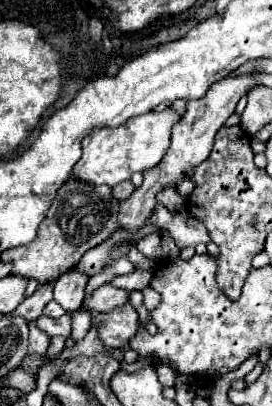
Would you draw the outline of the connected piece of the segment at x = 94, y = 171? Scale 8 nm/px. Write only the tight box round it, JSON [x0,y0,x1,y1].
[69,108,181,186]

